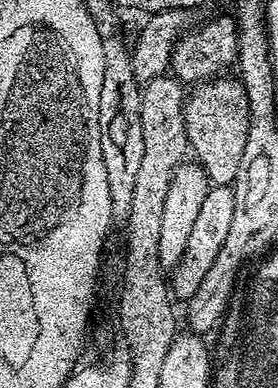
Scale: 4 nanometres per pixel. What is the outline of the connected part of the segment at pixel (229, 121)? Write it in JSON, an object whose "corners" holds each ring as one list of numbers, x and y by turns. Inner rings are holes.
{"corners":[[223,74,195,87,187,95,184,118,186,119,186,143,193,159,202,165,211,185,233,185,240,170,240,158,244,158,244,142,248,142,250,107,248,94,241,79]]}

